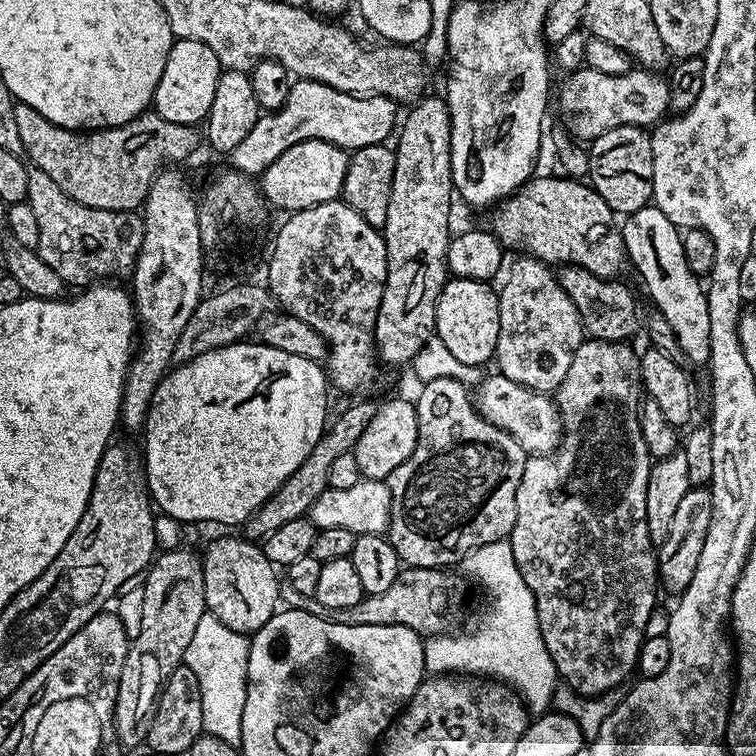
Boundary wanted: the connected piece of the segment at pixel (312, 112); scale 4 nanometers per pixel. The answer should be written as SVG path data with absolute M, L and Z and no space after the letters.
M298 78L293 81L286 102L278 111L263 113L256 120L254 129L228 153L228 162L242 173L260 176L274 159L298 142L328 141L348 152L383 144L397 127L396 108L397 103L385 96L354 96L326 86L325 83Z

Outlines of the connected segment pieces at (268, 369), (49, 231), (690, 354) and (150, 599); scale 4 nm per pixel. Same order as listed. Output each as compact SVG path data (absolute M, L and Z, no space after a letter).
M252 342L222 346L218 350L198 354L198 358L185 364L176 364L161 380L160 385L156 388L156 393L152 395L152 402L148 406L148 422L142 432L142 437L144 436L142 464L146 469L146 487L155 507L161 513L170 515L181 522L217 520L220 524L243 525L244 521L250 519L288 481L290 474L294 474L294 470L298 470L298 466L302 466L302 462L308 457L310 450L314 450L314 446L326 431L326 421L329 419L328 392L330 393L330 384L326 379L325 369L317 361L298 358L298 354L286 354L286 350L278 350L269 344L248 343Z
M35 166L28 169L27 190L26 203L38 218L38 246L34 251L42 258L42 262L46 262L46 266L50 266L50 270L54 270L54 274L63 278L65 285L84 286L97 278L127 277L135 268L144 241L143 215L136 212L111 212L82 206L82 202L74 202L74 198L66 195L58 186L58 182L54 182L54 178L46 174L46 170Z
M649 206L646 208L639 208L636 212L627 213L622 220L622 233L624 237L625 250L627 252L627 259L630 261L631 267L636 267L637 274L644 279L644 284L648 287L648 292L652 295L653 302L656 303L653 304L655 311L662 313L667 322L670 322L670 327L674 330L674 334L677 336L678 345L682 346L682 354L684 355L685 361L687 361L689 365L707 365L708 359L710 358L710 310L708 309L708 297L701 277L692 273L690 267L686 264L686 254L683 253L683 235L681 229L676 228L674 222L670 222L670 218L666 218L666 214L662 214L662 210L658 210L655 206Z
M191 547L161 551L153 559L143 580L140 633L137 636L135 633L128 649L116 699L116 740L128 748L136 748L147 741L145 724L156 707L160 690L169 674L182 663L186 646L190 646L190 638L194 638L194 630L198 627L198 618L202 618L206 611L204 561L201 553Z

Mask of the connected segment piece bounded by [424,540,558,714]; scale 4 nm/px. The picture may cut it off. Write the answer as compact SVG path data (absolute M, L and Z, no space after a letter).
M499 540L482 545L465 558L462 568L465 568L488 591L488 596L492 599L492 609L482 613L465 632L456 632L453 636L433 634L427 637L424 640L425 669L432 674L467 674L472 678L491 678L493 681L503 682L515 689L529 713L547 713L558 687L556 667L550 658L550 650L546 650L546 642L542 642L536 599L518 570L518 562L514 562L511 543L508 540Z

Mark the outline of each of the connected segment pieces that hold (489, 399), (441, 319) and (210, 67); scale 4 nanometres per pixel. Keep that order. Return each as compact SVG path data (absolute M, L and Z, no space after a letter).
M494 374L474 388L474 403L491 424L506 430L506 434L510 434L514 442L522 446L525 454L548 455L560 444L563 436L560 412L547 393L536 392L501 374Z
M449 279L436 306L435 335L466 366L484 364L496 355L499 336L500 297L495 287L483 280Z
M177 39L172 45L166 70L162 70L162 78L158 78L158 90L152 99L154 111L166 122L175 124L191 124L193 126L207 121L208 111L214 102L214 90L218 90L218 78L222 65L218 54L210 50L202 42Z

